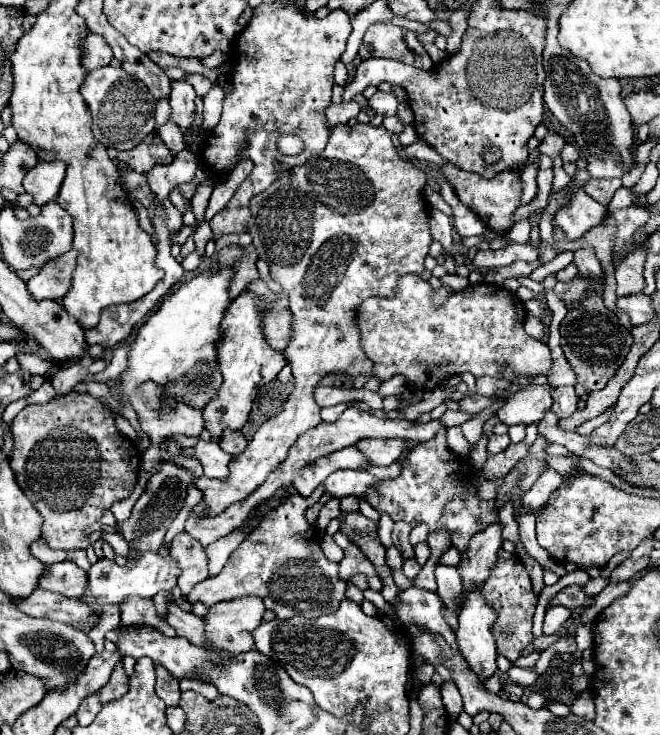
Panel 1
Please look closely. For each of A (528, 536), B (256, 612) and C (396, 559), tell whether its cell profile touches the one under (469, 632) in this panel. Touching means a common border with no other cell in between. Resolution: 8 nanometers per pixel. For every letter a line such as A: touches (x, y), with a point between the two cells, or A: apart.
A: apart
B: apart
C: apart

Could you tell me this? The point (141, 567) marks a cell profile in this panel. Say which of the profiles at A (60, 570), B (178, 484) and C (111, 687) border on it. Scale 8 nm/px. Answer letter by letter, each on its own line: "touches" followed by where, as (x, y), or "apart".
A: touches (85, 585)
B: touches (148, 551)
C: apart

